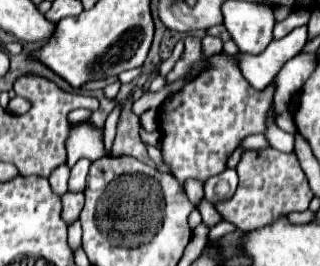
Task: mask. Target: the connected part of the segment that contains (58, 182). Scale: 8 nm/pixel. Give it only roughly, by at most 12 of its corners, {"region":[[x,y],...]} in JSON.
{"region":[[61,164],[47,180],[53,192],[67,192],[69,166]]}

